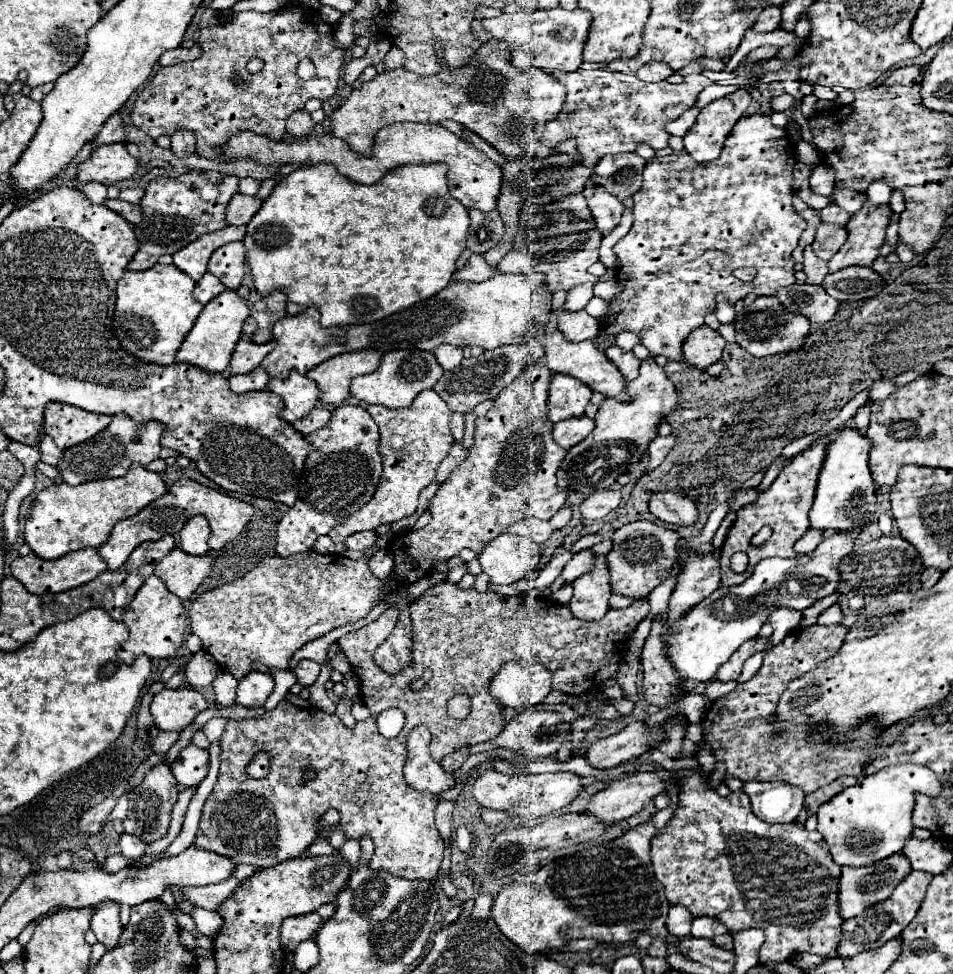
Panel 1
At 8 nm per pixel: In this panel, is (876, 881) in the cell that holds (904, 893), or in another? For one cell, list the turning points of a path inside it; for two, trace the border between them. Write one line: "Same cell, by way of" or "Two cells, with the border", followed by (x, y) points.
Two cells, with the border (844, 921), (859, 916), (869, 906), (889, 898), (893, 890), (899, 885), (899, 882), (912, 870)

